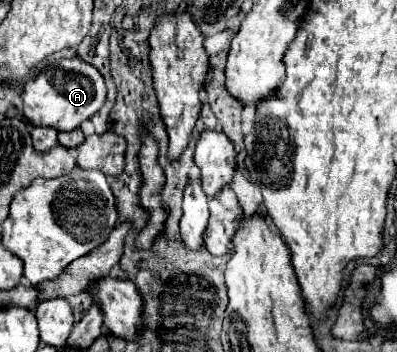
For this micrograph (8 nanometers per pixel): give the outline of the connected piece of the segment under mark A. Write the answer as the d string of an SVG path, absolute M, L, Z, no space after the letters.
M59 57L45 65L35 79L29 79L23 85L23 115L31 125L47 125L33 127L33 147L37 151L49 151L57 145L57 131L73 131L81 125L81 121L89 119L105 101L105 81L101 73L85 63L79 57L67 59Z

